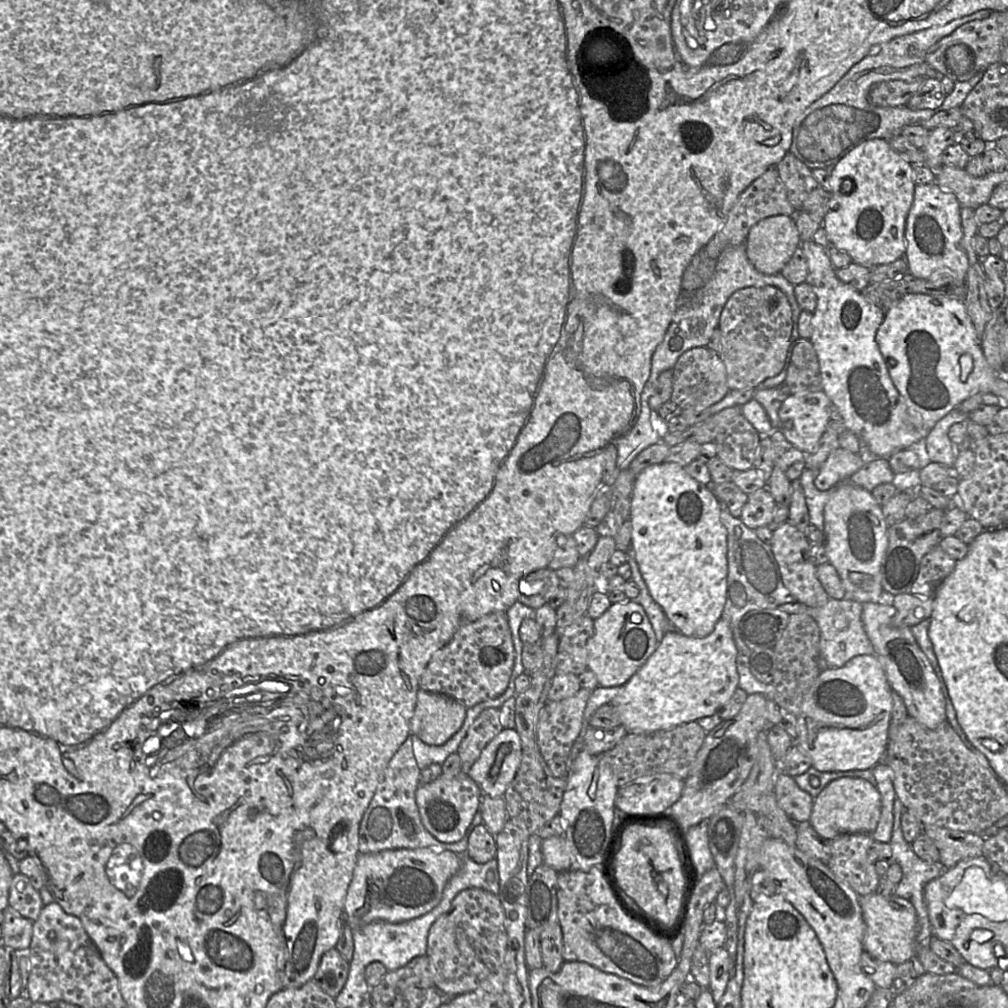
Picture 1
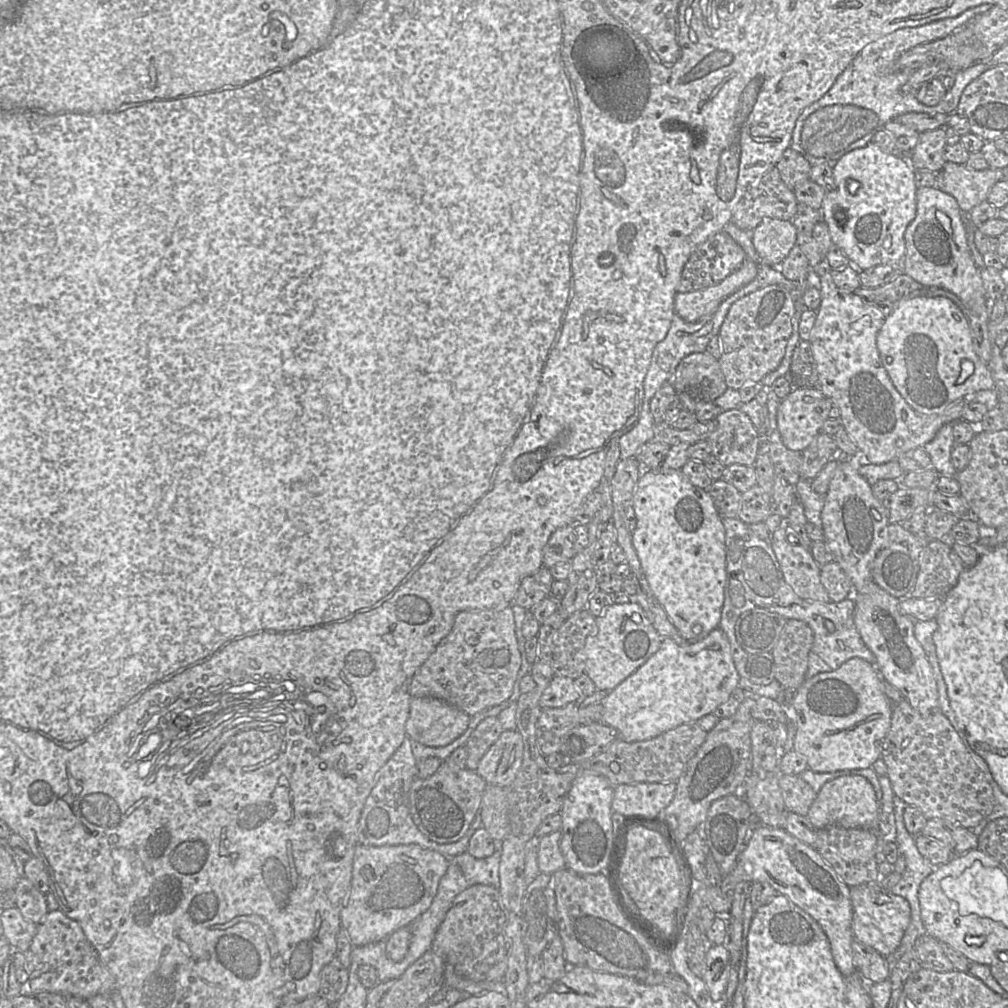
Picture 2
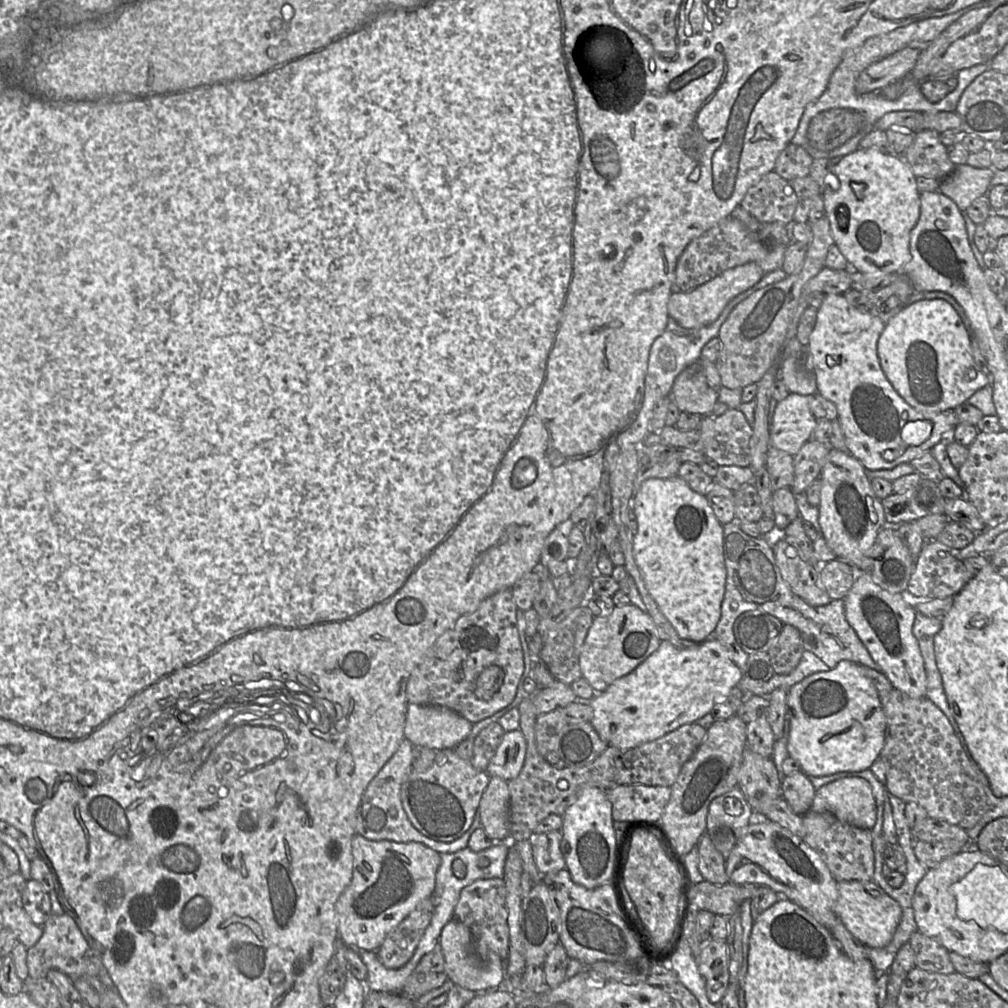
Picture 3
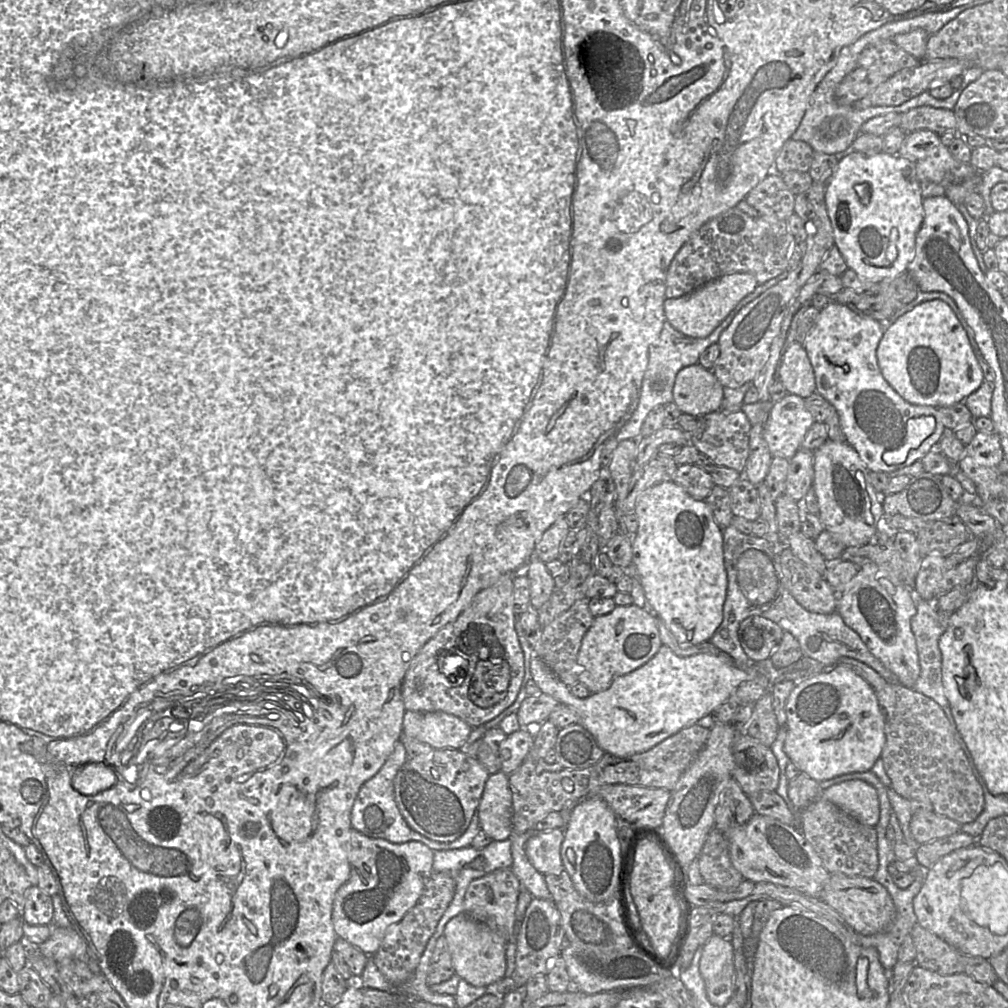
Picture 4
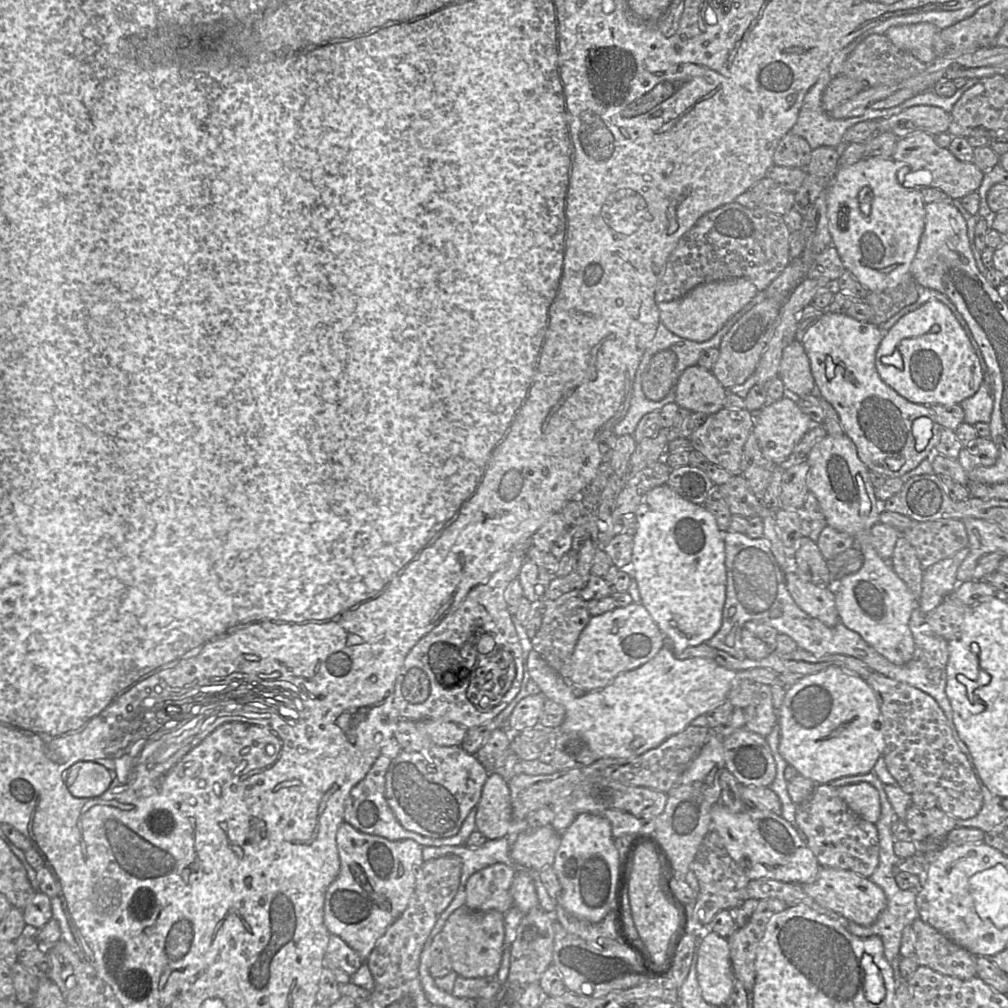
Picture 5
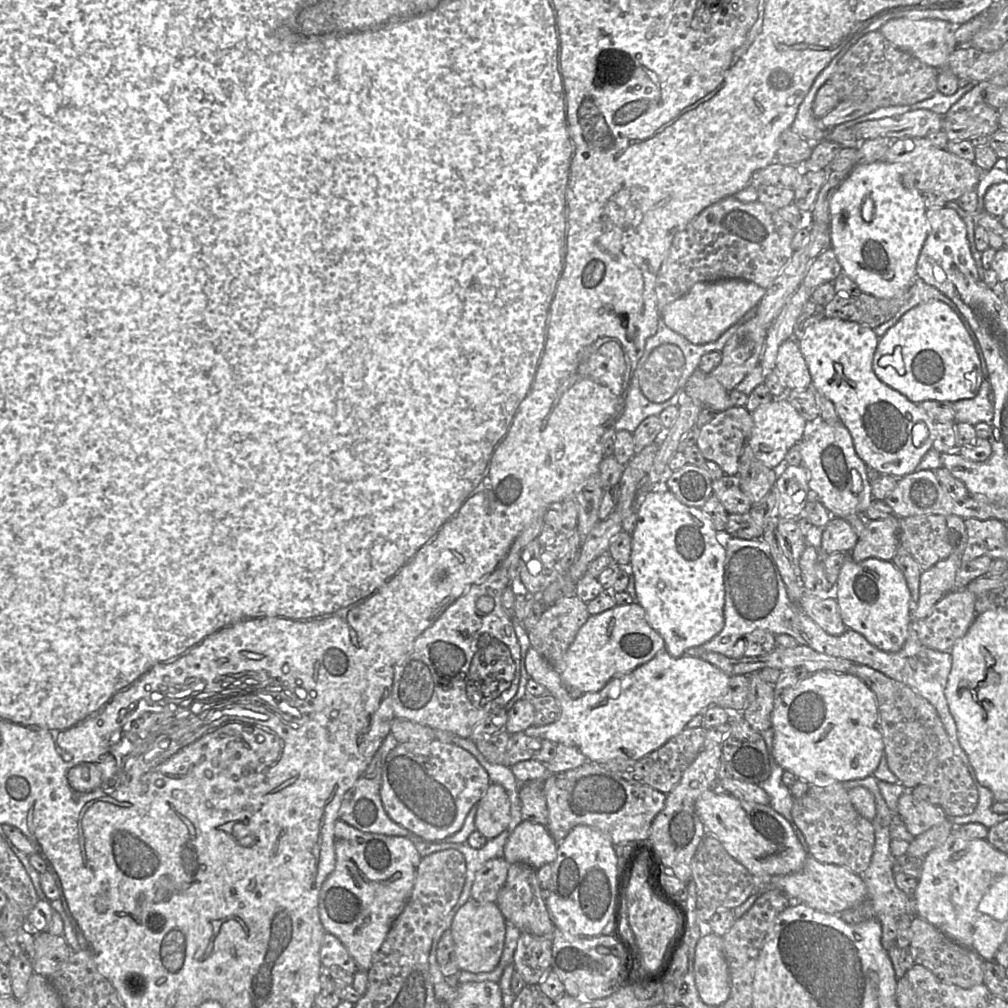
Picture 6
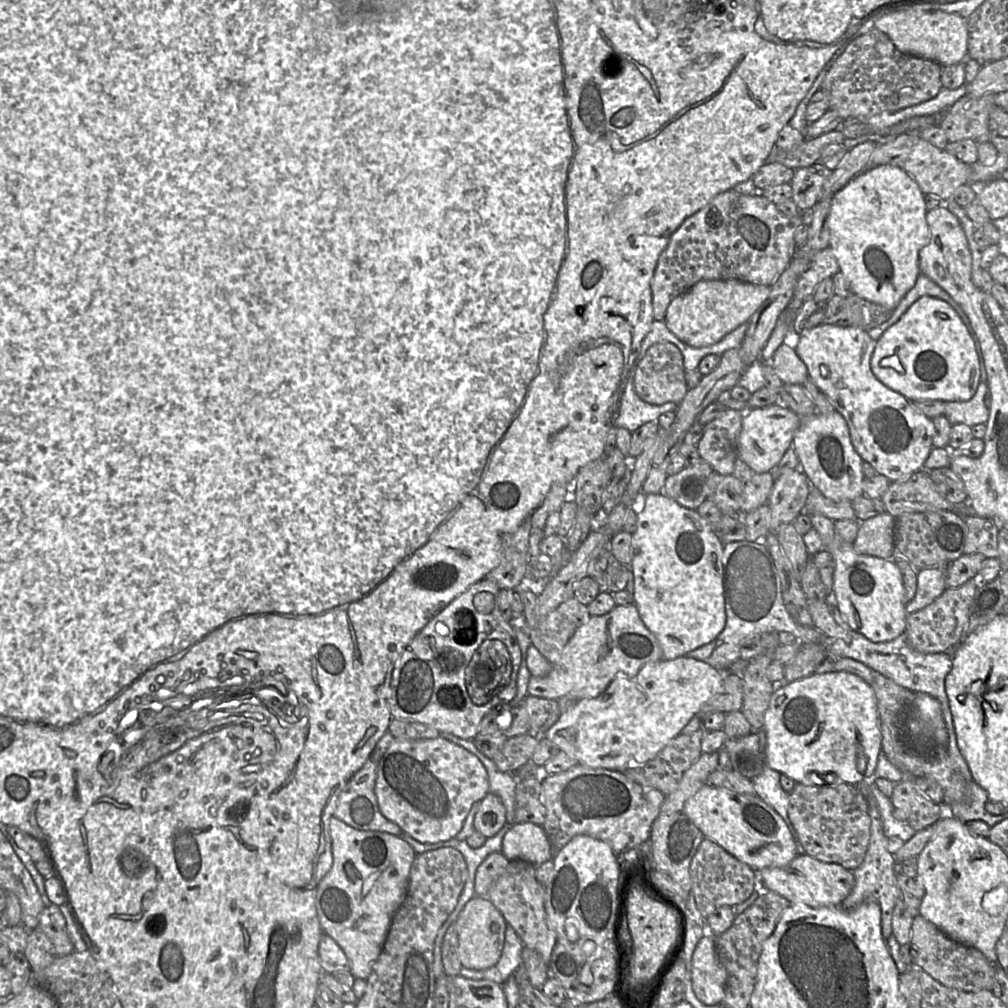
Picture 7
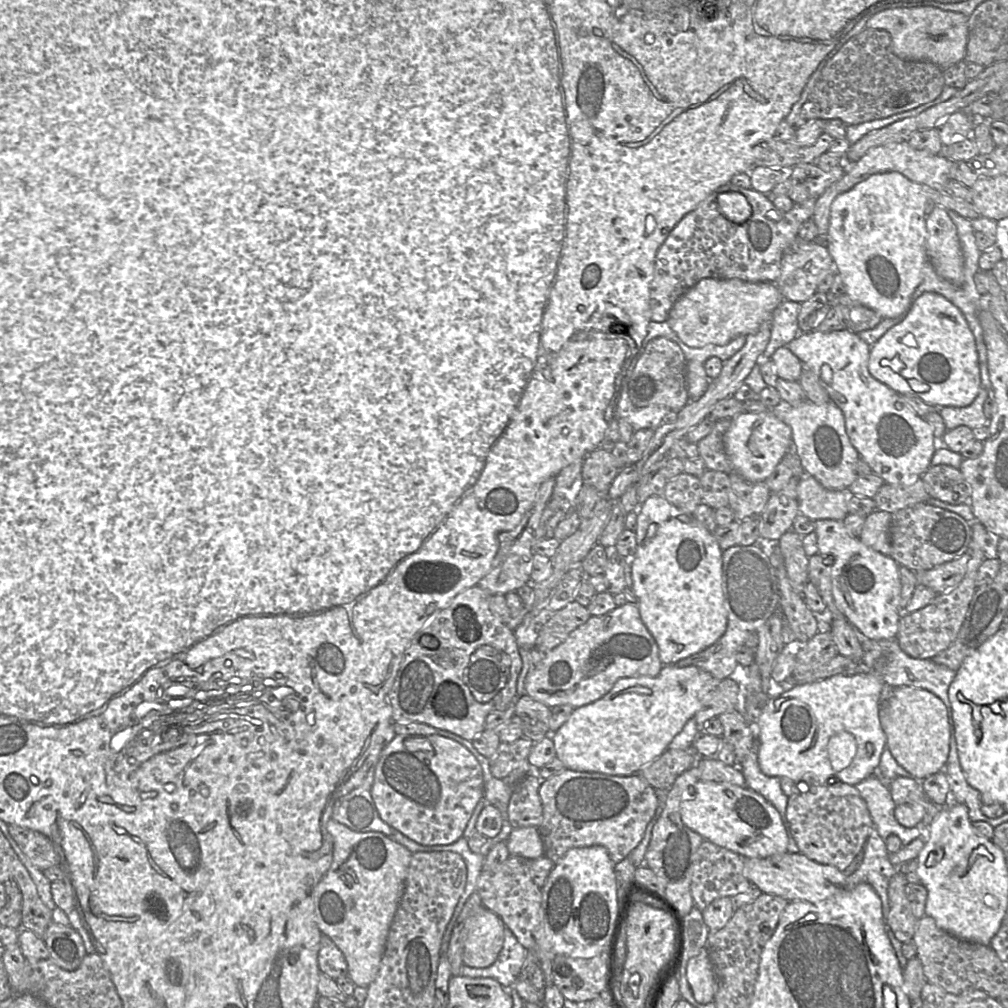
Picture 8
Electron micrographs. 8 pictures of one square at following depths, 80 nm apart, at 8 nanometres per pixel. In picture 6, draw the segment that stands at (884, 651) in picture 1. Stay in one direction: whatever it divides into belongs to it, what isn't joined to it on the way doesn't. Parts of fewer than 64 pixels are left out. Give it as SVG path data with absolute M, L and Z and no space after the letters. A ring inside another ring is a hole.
M850 552L840 570L836 586L839 612L848 629L862 634L870 644L885 652L897 652L903 647L912 621L911 594L903 573L891 561L868 558L856 563Z

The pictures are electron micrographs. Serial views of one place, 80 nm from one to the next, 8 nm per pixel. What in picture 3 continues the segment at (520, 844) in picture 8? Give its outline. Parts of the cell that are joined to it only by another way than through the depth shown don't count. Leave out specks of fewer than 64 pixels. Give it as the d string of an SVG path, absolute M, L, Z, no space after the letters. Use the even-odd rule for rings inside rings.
M561 830L541 834L532 833L530 836L533 858L541 875L566 868L566 862L560 849L562 837Z

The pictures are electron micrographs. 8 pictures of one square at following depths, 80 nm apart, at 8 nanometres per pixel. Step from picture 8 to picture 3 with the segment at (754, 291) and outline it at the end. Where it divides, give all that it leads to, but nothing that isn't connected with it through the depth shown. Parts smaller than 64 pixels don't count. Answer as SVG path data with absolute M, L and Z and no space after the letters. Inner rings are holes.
M747 262L728 269L691 291L672 292L668 299L668 314L684 328L707 326L719 317L734 297L754 286L763 275L762 268L756 262Z

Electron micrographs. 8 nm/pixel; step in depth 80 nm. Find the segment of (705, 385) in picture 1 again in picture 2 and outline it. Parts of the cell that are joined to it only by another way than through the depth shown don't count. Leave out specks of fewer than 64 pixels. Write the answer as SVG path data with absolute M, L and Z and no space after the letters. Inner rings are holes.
M706 351L684 357L672 384L677 394L688 393L705 402L713 402L728 389L719 361Z

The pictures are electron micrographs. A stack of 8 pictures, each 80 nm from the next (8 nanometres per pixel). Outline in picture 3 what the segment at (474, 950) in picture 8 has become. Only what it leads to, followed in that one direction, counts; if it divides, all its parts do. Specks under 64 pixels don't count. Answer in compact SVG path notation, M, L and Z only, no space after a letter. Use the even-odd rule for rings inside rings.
M457 919L450 920L443 928L438 942L442 948L448 980L474 992L497 989L505 978L505 961L495 952L478 957L473 950L473 938L469 928Z

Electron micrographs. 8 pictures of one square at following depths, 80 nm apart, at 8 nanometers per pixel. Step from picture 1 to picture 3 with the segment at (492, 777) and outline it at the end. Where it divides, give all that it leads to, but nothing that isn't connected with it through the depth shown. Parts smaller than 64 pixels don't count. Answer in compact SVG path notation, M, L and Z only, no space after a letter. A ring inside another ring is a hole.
M521 730L505 732L486 772L510 781L520 773L526 755L527 744Z

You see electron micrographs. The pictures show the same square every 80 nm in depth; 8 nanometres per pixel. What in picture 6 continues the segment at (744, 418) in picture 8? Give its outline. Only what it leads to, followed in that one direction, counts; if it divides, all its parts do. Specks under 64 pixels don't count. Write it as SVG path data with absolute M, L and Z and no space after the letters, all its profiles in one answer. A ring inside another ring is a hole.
M774 398L771 402L758 407L752 412L753 428L747 444L755 457L769 468L781 464L789 449L804 437L807 421L785 399Z

